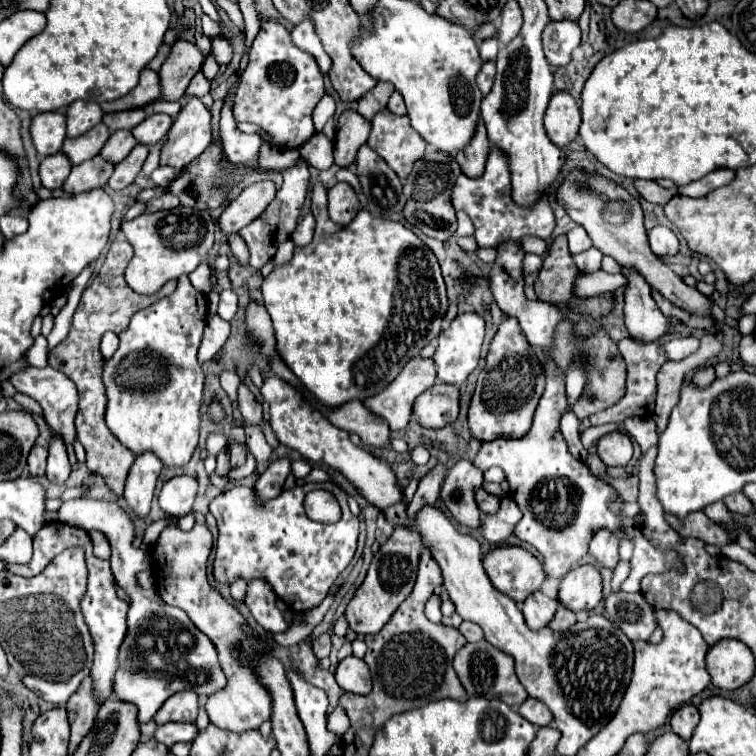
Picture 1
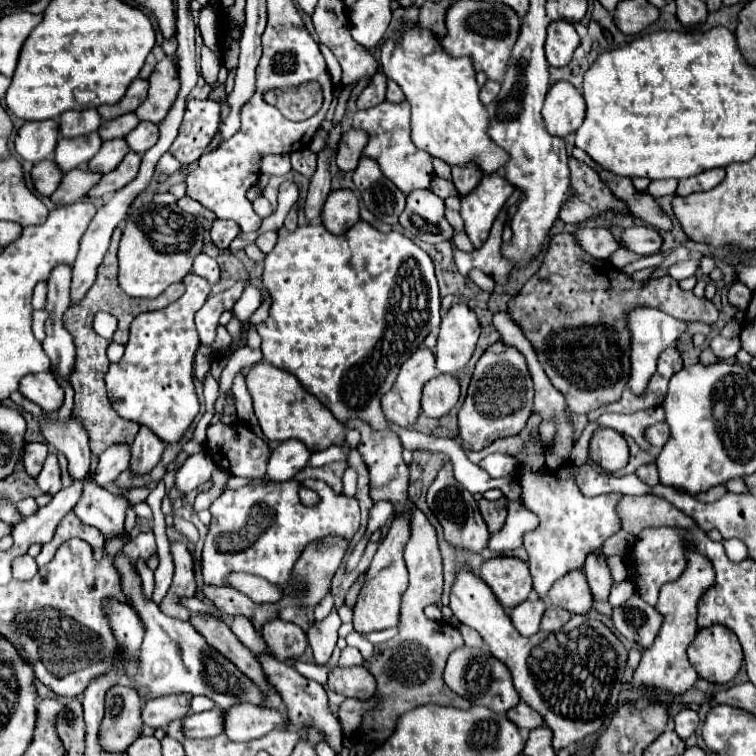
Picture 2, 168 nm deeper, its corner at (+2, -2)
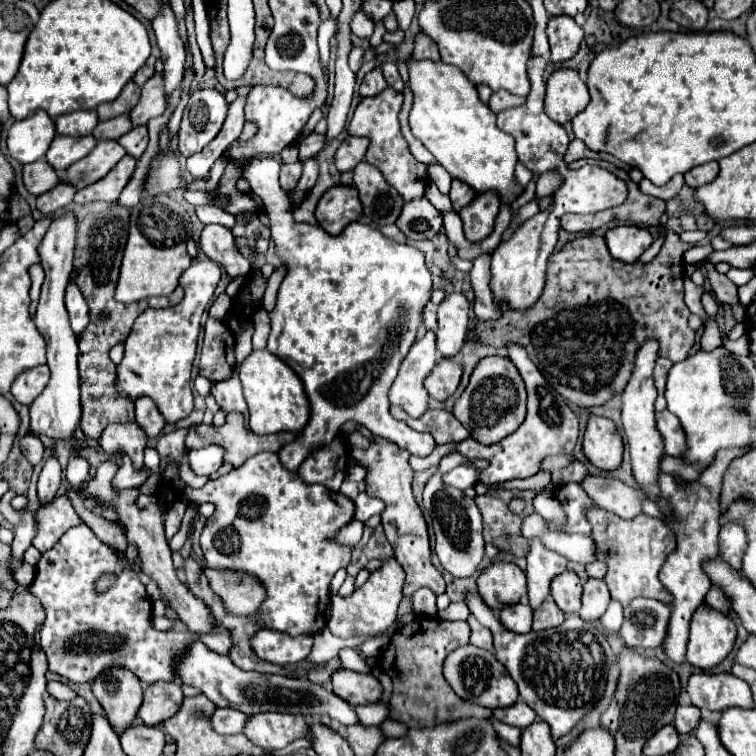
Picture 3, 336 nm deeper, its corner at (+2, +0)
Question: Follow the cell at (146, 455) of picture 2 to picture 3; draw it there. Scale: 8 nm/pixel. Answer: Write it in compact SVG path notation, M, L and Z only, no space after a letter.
M141 398L135 402L135 414L137 424L143 428L147 438L157 438L165 426L165 420L161 420L161 414L157 412L157 406L149 398Z

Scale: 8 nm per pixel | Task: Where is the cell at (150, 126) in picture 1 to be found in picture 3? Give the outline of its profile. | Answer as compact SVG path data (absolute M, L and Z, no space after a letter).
M135 126L131 132L127 132L125 136L119 138L119 144L127 150L129 156L135 156L135 158L139 158L145 152L147 142L149 142L147 126Z

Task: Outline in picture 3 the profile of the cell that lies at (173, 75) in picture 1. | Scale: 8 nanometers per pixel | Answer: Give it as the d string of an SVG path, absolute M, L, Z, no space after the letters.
M153 74L141 92L141 100L139 104L129 112L129 118L135 126L147 124L151 118L159 116L161 112L165 112L165 86L163 86L163 76L161 74Z

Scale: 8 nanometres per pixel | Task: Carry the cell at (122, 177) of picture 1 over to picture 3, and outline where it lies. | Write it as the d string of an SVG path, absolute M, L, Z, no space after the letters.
M123 156L121 162L117 162L115 168L109 170L109 174L105 178L101 178L99 182L81 188L75 194L75 202L77 204L89 204L95 200L103 200L103 202L115 202L117 196L121 194L121 190L125 188L125 184L131 180L133 170L135 170L135 158L133 156Z

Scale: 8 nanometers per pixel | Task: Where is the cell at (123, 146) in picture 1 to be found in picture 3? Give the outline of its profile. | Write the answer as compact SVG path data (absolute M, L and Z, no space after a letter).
M101 140L89 152L89 156L81 158L77 164L69 166L67 170L67 182L71 182L77 188L85 188L97 180L101 180L123 156L125 148L115 140Z

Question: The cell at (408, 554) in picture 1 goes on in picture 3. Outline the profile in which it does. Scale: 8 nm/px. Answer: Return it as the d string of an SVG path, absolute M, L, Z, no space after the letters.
M385 558L381 568L371 572L367 582L359 590L355 590L351 596L347 596L347 598L333 596L331 598L331 618L327 622L329 630L341 638L363 636L363 634L375 636L375 634L387 630L397 618L397 608L403 598L403 594L401 594L403 582L405 582L405 572L403 572L401 564L395 558Z

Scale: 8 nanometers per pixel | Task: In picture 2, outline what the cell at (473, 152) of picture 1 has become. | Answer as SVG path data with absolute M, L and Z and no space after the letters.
M473 164L469 166L453 166L453 184L459 196L467 196L481 180L479 168Z

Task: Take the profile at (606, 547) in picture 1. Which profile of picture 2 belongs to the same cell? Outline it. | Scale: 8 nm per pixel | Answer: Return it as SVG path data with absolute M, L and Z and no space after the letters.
M603 552L589 554L589 558L585 560L585 566L583 566L583 572L587 576L587 584L591 588L593 600L595 602L607 600L613 580L611 580L611 574L609 574L609 568L605 562L605 554Z

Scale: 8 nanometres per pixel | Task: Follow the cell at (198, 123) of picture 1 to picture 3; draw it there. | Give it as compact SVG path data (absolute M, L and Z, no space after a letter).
M197 90L189 96L179 130L179 154L189 158L201 152L221 130L227 116L225 96L217 90Z

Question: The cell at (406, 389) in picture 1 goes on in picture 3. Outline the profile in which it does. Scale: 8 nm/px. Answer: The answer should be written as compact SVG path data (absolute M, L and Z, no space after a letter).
M427 332L421 340L417 340L409 354L405 356L399 374L389 390L391 406L403 408L411 418L423 416L427 410L429 394L425 392L425 378L437 364L437 350L435 350L435 334Z

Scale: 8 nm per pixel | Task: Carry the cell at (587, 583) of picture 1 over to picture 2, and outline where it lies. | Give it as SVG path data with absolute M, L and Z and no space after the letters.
M573 570L565 578L559 578L551 586L549 598L555 606L561 606L571 614L581 614L581 616L585 616L593 606L589 586L581 570Z

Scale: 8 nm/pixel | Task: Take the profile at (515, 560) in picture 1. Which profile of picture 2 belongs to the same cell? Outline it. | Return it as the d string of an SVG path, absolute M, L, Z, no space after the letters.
M499 556L483 562L481 580L491 588L497 602L507 610L525 602L533 590L527 564L511 556Z

